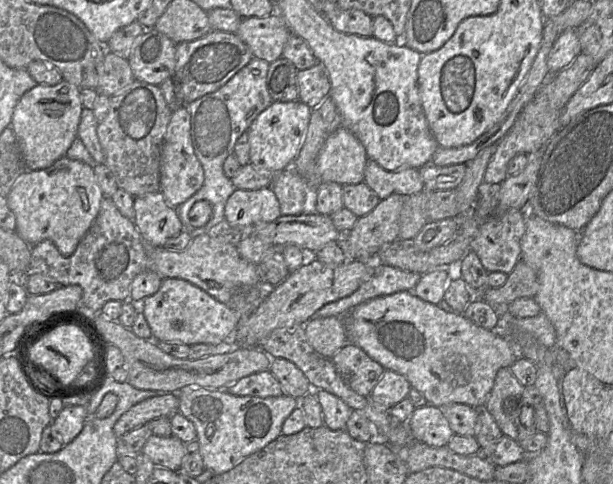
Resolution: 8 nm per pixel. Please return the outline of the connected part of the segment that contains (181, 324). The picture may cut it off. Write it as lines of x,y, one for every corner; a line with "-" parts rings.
165,278
159,290
144,299
143,314
151,329
152,340
183,343
188,346
209,344
215,347
233,347
232,337
237,314
204,290
179,278

